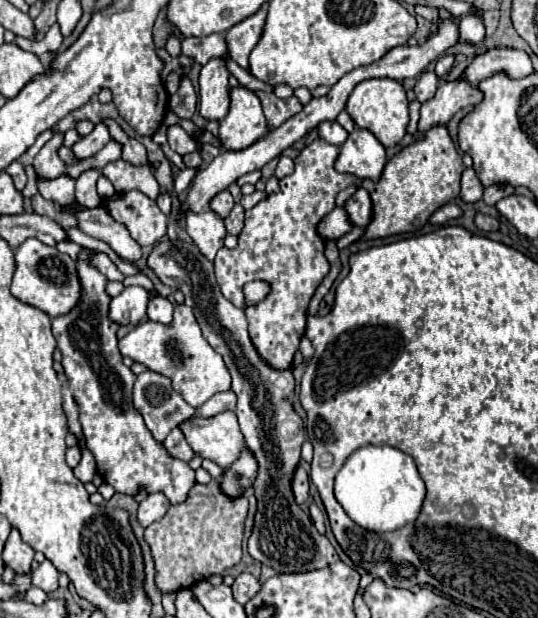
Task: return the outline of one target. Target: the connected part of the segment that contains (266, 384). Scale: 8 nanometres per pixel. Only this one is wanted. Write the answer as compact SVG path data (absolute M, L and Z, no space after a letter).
M169 239L159 241L149 255L149 267L165 285L185 293L185 305L193 309L205 339L217 353L223 355L223 361L233 377L231 389L237 393L235 413L239 417L247 449L253 451L259 465L257 479L253 483L257 513L253 533L249 537L249 555L261 565L275 569L277 573L305 573L339 561L335 547L315 529L311 517L305 515L293 499L291 479L301 461L305 429L301 417L291 405L295 391L291 371L277 371L257 355L257 349L253 347L247 333L245 311L221 295L213 275L213 263L201 255L195 243Z

